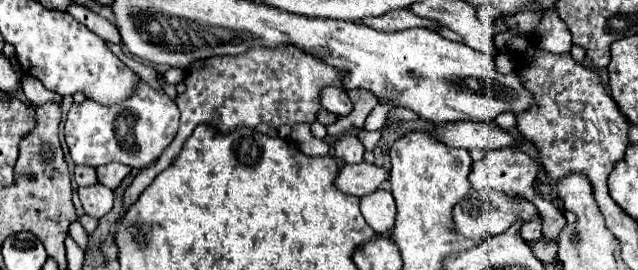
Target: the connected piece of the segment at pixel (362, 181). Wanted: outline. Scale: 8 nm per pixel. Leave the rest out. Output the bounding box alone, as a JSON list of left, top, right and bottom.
[335,164,389,196]

